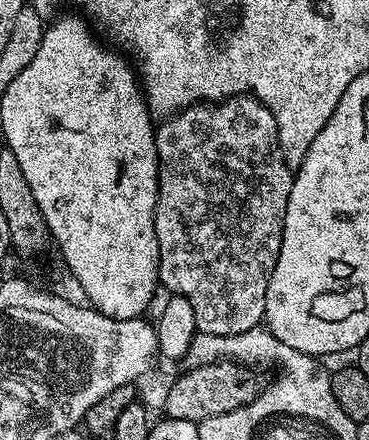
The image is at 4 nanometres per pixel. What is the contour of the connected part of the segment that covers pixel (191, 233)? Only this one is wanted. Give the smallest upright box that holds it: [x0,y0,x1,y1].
[154,95,294,336]

